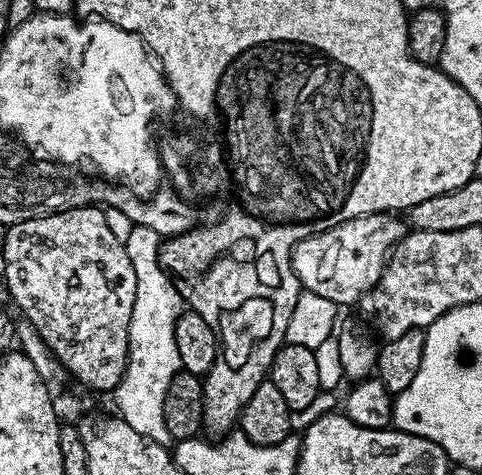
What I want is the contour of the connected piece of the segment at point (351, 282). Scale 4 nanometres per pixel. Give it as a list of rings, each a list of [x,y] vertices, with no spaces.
[[[373,212],[304,238],[292,249],[294,269],[303,289],[339,306],[357,305],[366,292],[372,290],[390,253],[408,231],[407,225],[398,219],[388,212]]]

